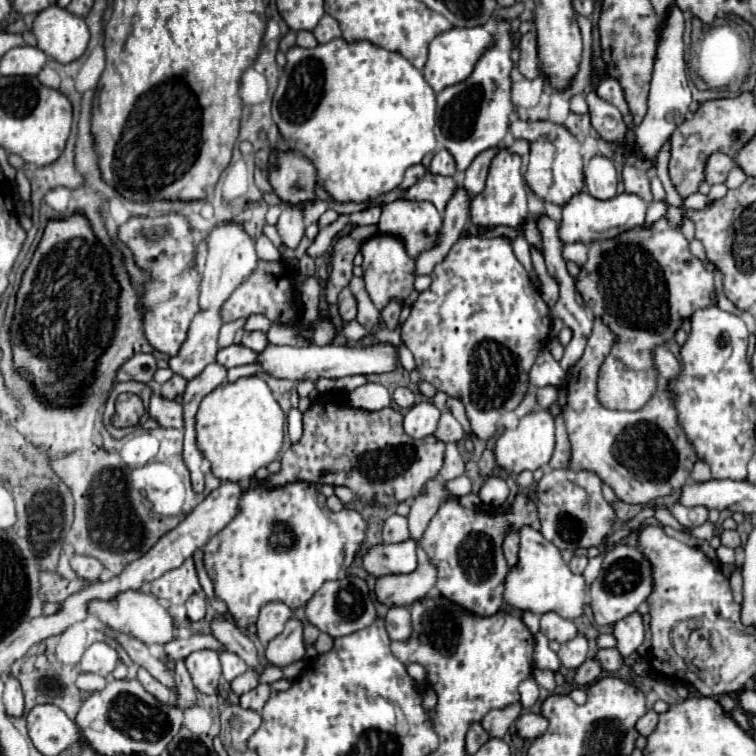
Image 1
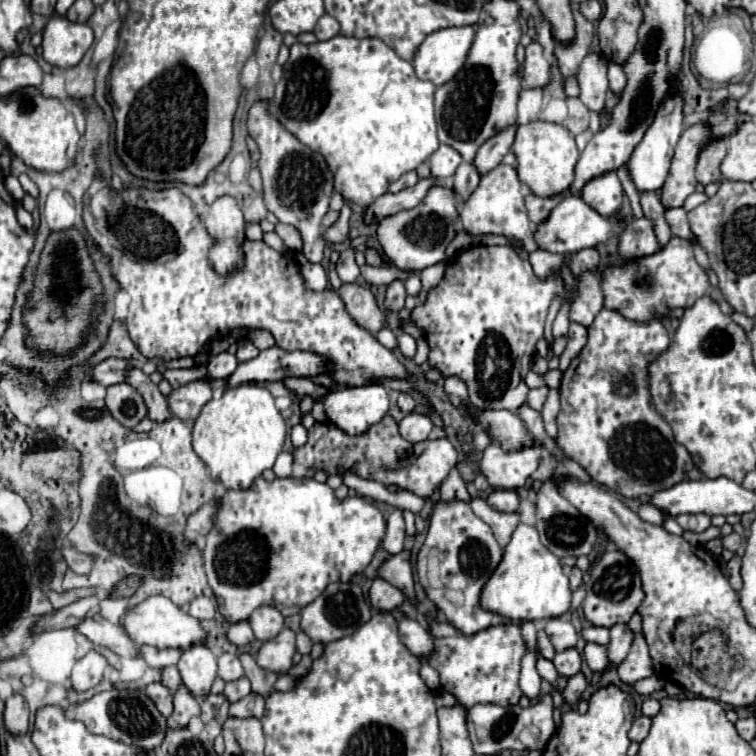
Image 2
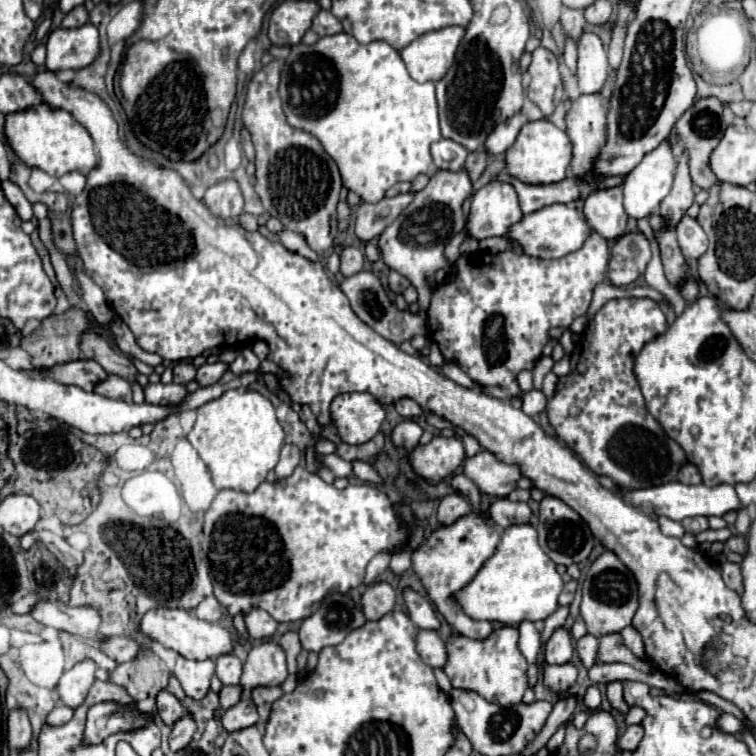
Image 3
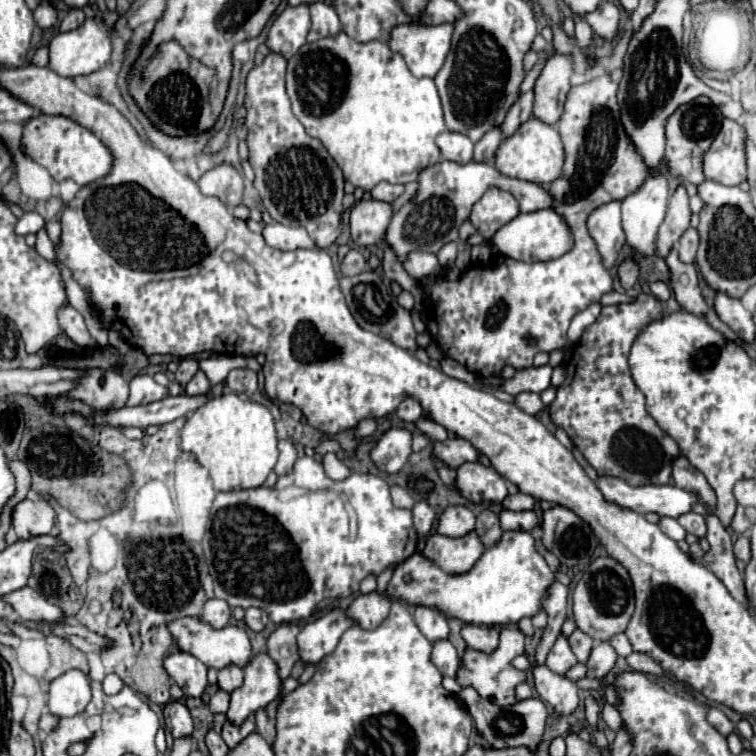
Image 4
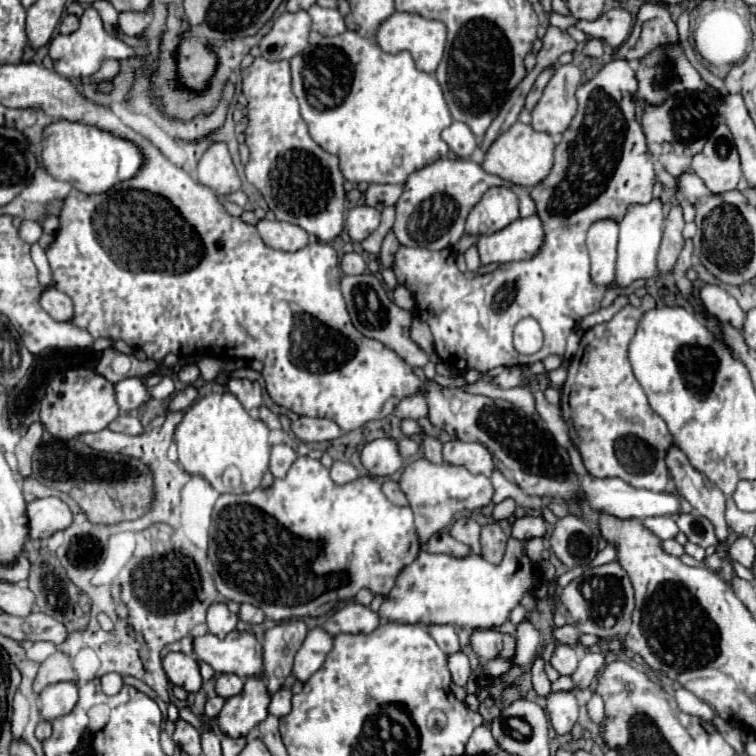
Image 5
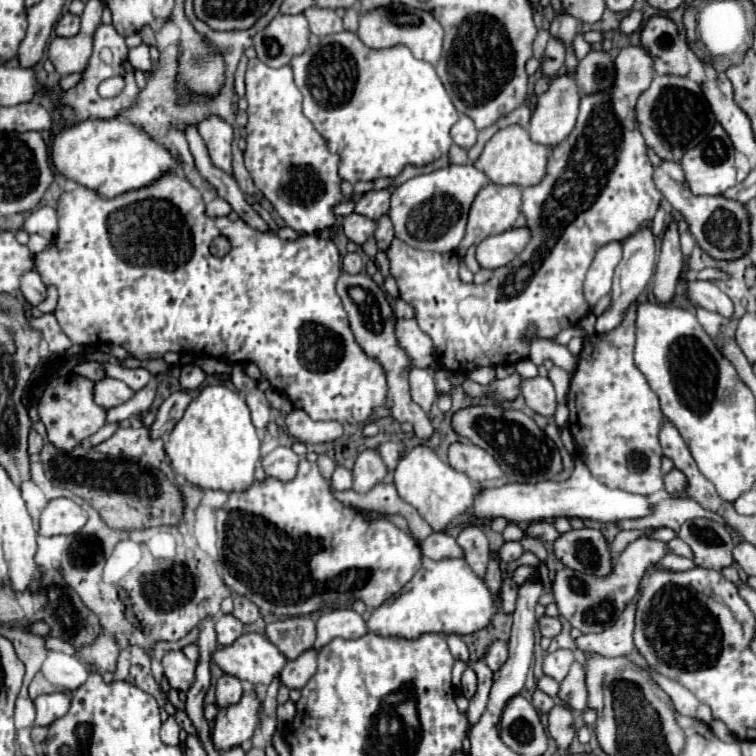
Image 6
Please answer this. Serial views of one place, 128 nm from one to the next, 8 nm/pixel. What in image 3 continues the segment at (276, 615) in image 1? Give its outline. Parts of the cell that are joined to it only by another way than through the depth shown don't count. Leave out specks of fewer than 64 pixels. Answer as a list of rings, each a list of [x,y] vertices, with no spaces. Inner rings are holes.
[[[252,608],[246,614],[246,628],[250,638],[254,640],[262,640],[262,638],[270,638],[276,632],[278,622],[272,620],[272,616],[268,612],[264,612],[262,608]]]

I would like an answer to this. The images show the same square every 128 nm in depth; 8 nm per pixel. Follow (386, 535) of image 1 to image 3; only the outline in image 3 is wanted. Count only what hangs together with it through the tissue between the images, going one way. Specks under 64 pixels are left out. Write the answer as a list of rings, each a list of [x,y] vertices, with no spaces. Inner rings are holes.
[[[380,552],[380,556],[374,556],[366,568],[366,578],[364,578],[364,584],[372,584],[376,580],[378,574],[382,574],[388,564],[390,564],[390,552]]]

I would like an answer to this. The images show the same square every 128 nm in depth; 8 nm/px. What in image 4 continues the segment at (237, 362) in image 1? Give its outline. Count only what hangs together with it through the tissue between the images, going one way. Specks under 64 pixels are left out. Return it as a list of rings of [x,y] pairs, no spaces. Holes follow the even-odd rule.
[[[202,370],[196,372],[196,376],[186,384],[186,394],[206,394],[210,388],[210,380]]]

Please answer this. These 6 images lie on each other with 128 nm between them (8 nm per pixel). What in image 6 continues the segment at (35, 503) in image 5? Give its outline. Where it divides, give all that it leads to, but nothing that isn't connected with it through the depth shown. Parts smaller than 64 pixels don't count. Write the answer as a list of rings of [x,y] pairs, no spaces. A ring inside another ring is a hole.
[[[70,498],[50,500],[38,518],[38,534],[76,534],[86,524],[86,512]]]

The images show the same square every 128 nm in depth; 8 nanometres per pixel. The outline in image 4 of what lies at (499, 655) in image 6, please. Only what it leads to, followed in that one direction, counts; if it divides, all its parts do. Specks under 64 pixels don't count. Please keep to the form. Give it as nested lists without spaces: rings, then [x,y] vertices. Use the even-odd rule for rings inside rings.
[[[464,624],[462,628],[462,638],[466,640],[466,644],[474,650],[482,650],[482,652],[492,652],[498,646],[498,636],[500,630],[498,626],[476,626],[476,624]]]

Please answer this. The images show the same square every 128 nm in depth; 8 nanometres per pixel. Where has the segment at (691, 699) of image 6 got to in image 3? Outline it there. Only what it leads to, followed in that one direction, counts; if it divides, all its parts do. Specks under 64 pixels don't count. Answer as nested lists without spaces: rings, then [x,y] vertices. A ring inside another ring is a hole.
[[[722,714],[718,720],[718,728],[728,734],[736,734],[736,732],[742,732],[742,722],[732,714]]]

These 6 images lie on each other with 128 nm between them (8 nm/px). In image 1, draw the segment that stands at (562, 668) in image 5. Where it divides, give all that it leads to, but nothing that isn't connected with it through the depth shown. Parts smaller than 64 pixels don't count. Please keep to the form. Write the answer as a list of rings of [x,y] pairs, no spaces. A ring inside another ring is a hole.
[[[546,612],[546,614],[540,616],[540,632],[542,632],[548,640],[556,640],[556,642],[560,642],[560,644],[572,640],[572,638],[578,634],[574,622],[562,618],[562,616],[556,614],[556,612]]]

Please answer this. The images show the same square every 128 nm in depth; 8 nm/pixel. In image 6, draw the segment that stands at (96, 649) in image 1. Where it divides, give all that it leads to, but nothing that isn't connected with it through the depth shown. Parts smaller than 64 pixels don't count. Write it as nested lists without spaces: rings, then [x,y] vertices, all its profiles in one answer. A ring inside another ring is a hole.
[[[54,692],[54,694],[40,694],[36,704],[36,726],[50,726],[56,718],[64,716],[70,708],[70,694]]]

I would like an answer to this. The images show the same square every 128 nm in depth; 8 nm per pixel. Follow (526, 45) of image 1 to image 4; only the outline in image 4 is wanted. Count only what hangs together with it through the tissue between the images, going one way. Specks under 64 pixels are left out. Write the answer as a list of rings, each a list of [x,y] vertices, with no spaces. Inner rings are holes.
[[[556,54],[544,62],[544,68],[534,84],[534,116],[546,124],[558,122],[564,110],[564,100],[570,90],[572,64],[566,56]]]

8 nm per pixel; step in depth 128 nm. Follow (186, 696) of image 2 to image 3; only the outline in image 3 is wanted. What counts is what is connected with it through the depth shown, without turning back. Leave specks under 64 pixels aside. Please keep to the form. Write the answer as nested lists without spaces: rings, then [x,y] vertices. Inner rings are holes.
[[[184,714],[174,726],[172,726],[172,734],[168,738],[170,748],[172,750],[182,750],[188,746],[188,742],[192,740],[192,734],[196,730],[196,722],[190,714]]]

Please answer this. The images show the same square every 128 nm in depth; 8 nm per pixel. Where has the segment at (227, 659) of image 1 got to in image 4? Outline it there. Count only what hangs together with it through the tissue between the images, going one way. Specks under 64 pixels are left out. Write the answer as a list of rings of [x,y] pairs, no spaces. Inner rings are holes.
[[[228,666],[228,668],[218,670],[218,686],[226,692],[236,690],[242,684],[242,678],[244,678],[244,674],[242,674],[240,666]]]

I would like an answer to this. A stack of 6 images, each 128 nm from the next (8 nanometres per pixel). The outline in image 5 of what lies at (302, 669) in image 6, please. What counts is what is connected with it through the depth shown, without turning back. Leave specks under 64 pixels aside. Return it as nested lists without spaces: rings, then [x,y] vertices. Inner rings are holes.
[[[316,626],[308,632],[308,636],[304,638],[300,650],[296,652],[294,658],[294,676],[302,682],[306,682],[324,662],[326,654],[332,650],[334,646],[334,636],[330,636],[324,628]]]

